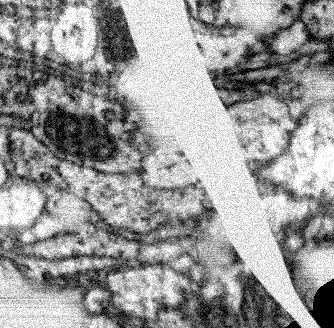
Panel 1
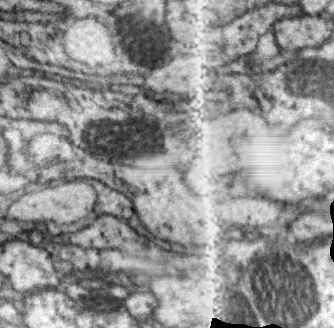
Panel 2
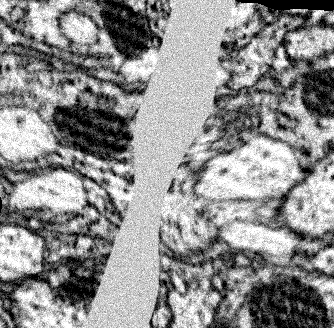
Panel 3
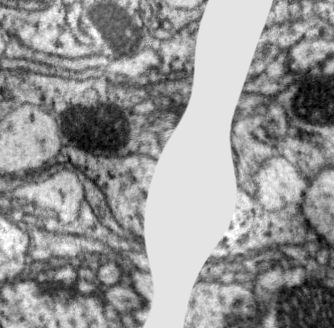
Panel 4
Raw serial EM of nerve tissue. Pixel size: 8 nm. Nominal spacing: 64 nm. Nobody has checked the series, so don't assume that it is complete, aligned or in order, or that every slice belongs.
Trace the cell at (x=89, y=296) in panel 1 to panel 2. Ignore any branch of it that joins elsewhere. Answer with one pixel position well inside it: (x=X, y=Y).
(x=139, y=305)

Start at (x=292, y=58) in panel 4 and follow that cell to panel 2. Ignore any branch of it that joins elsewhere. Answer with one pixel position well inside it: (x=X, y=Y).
(x=299, y=33)

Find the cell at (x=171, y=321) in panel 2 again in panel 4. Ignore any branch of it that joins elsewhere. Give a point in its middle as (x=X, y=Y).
(x=203, y=308)

